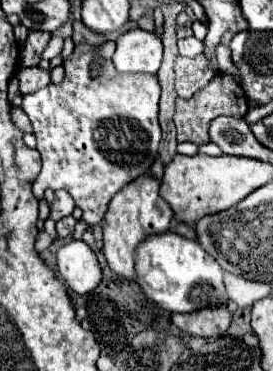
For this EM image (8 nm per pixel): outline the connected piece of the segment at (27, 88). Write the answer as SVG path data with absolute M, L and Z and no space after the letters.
M37 66L33 68L21 68L19 74L19 88L21 88L21 94L31 94L43 86L49 84L49 72L47 70L41 70Z

